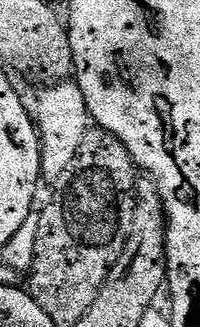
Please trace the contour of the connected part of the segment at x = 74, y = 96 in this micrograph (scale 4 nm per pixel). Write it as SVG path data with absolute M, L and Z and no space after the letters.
M67 79L57 83L51 83L45 87L39 88L38 106L33 106L32 113L36 118L36 124L42 139L42 181L56 183L66 174L68 163L76 159L76 151L80 151L80 142L83 141L84 135L92 128L90 112L84 103L84 91L73 80Z

